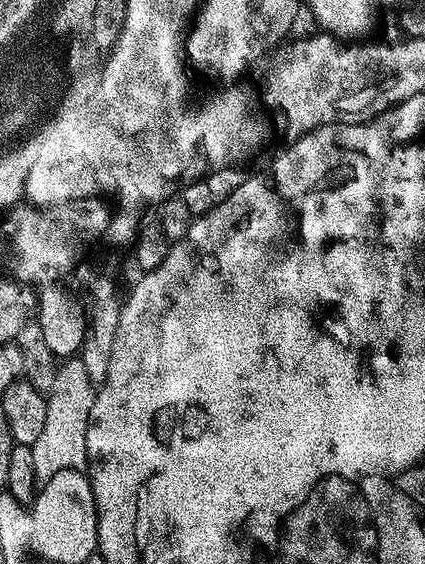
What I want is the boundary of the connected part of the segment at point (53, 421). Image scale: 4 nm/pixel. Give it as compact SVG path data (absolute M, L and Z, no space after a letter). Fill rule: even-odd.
M68 359L57 368L56 378L51 389L47 390L44 401L45 419L41 434L30 446L34 461L34 475L37 482L43 483L67 469L83 470L88 463L86 437L88 414L92 410L94 391L86 367L79 359Z

